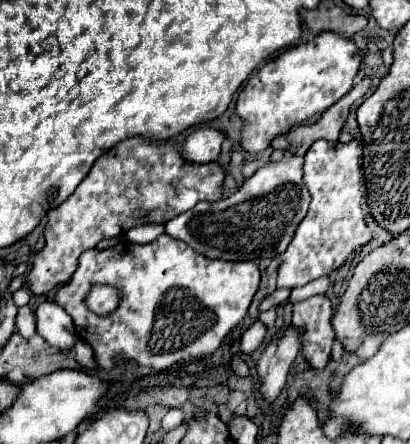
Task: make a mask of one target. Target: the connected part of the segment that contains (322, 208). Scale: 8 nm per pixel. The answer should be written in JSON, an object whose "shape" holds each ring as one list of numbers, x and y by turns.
{"shape":[[316,140,306,152,304,184,312,194,312,202,294,240,280,256,278,288,298,288,338,270,356,248,372,238,360,208,363,198,362,153,362,146,356,140,348,144]]}

